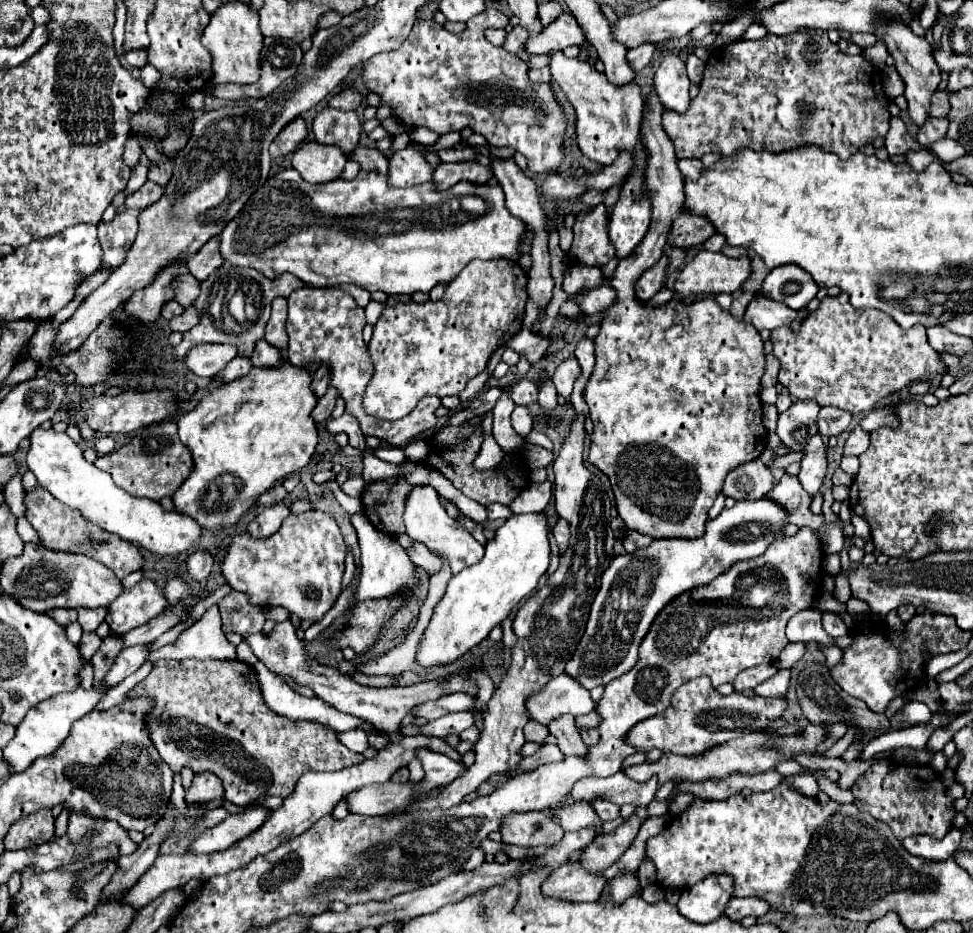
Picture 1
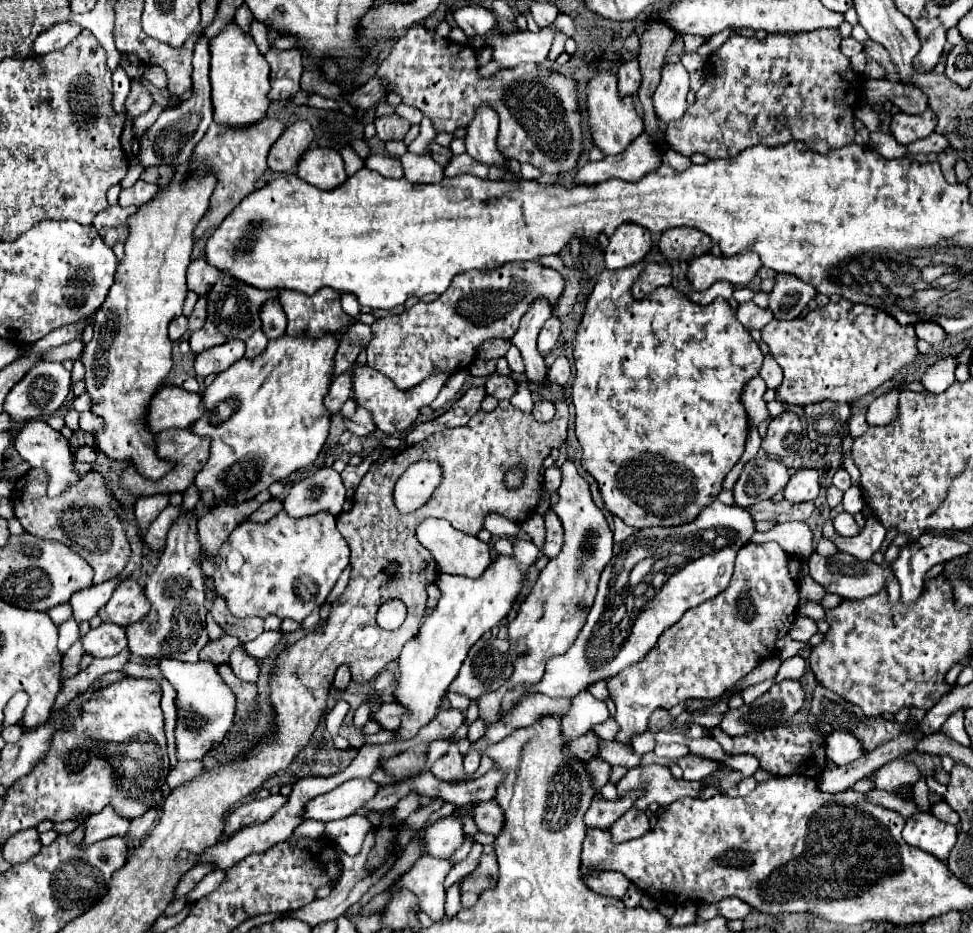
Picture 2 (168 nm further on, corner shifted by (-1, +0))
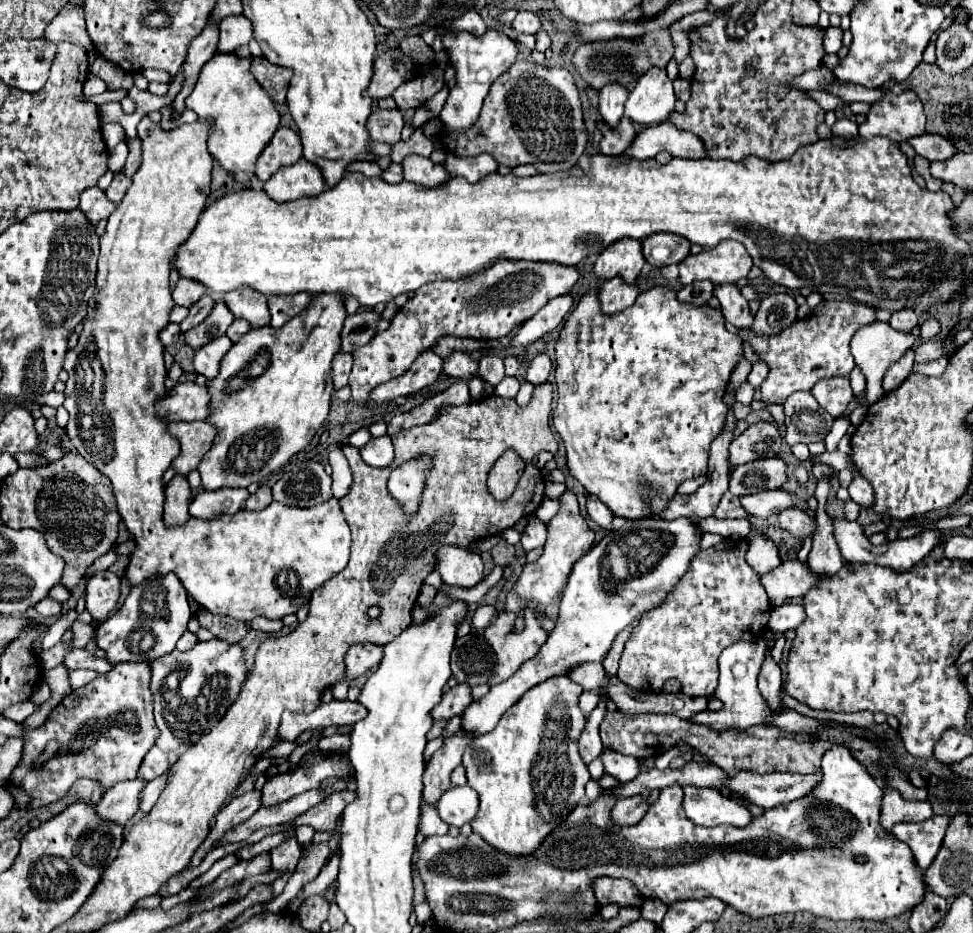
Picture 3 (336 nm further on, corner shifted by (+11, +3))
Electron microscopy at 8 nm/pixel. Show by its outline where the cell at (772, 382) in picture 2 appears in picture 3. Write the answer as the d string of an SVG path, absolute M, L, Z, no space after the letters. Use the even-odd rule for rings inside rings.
M757 361L757 363L753 363L753 369L751 369L751 373L749 373L749 383L751 383L751 387L753 389L757 389L765 379L767 379L767 371L769 371L769 367L763 363L763 361Z

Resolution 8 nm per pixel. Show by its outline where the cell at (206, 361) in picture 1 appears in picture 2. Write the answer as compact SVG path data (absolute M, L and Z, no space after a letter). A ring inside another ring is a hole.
M241 340L225 342L221 346L201 352L195 360L195 372L201 378L205 378L209 374L219 374L219 372L227 370L235 360L243 358L243 354L245 354L245 342L241 342Z

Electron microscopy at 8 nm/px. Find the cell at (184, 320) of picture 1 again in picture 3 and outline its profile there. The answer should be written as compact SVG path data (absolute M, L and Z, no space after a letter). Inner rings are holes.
M205 293L195 305L191 305L189 307L189 315L183 319L183 323L181 323L181 331L185 333L185 331L189 331L189 329L193 329L195 325L199 325L207 315L209 315L209 311L213 309L213 303L215 303L215 299L209 295L209 293Z

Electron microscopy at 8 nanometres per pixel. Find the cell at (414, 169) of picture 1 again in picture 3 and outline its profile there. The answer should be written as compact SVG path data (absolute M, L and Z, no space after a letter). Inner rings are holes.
M407 155L401 165L403 165L405 181L411 181L417 185L435 187L449 179L443 165L435 165L431 159L421 157L421 155Z

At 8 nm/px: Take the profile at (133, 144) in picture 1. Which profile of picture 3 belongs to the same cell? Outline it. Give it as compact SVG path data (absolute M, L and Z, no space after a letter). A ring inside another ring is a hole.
M89 51L89 63L91 63L91 73L99 75L105 83L107 89L131 89L133 87L133 75L129 71L121 71L115 63L109 63L107 59L101 59L95 51Z

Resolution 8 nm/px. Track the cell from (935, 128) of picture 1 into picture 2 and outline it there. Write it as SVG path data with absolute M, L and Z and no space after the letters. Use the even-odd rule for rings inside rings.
M927 108L921 114L905 114L905 112L893 114L889 128L891 128L893 138L899 144L907 146L915 140L921 140L921 138L927 138L929 134L933 134L935 124L937 124L937 116L933 114L933 110Z

